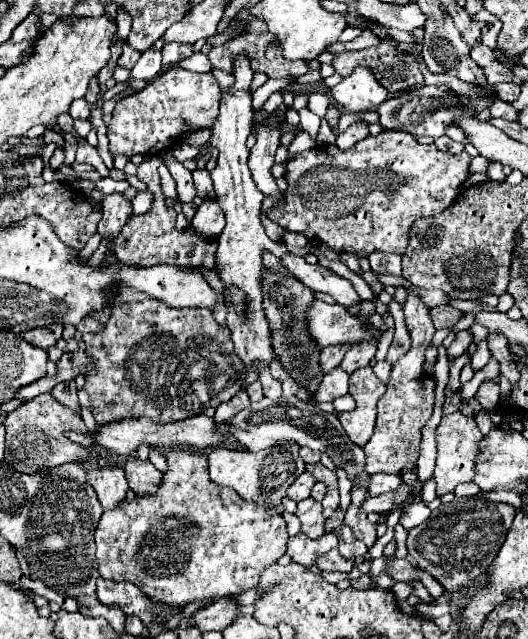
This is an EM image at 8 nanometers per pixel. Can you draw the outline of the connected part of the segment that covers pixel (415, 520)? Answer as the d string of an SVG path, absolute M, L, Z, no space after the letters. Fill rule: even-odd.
M410 503L406 507L406 515L400 517L400 525L404 525L406 529L412 529L424 519L428 519L428 515L430 515L430 509L424 503Z

